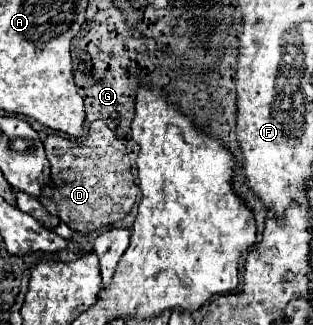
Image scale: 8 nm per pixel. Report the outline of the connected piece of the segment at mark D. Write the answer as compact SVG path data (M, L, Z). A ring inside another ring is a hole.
M103 119L93 121L87 135L49 135L43 145L51 163L51 185L41 189L39 201L51 215L59 217L73 231L89 233L111 227L131 211L133 203L137 201L139 187L131 175L129 155L123 139L119 139Z

